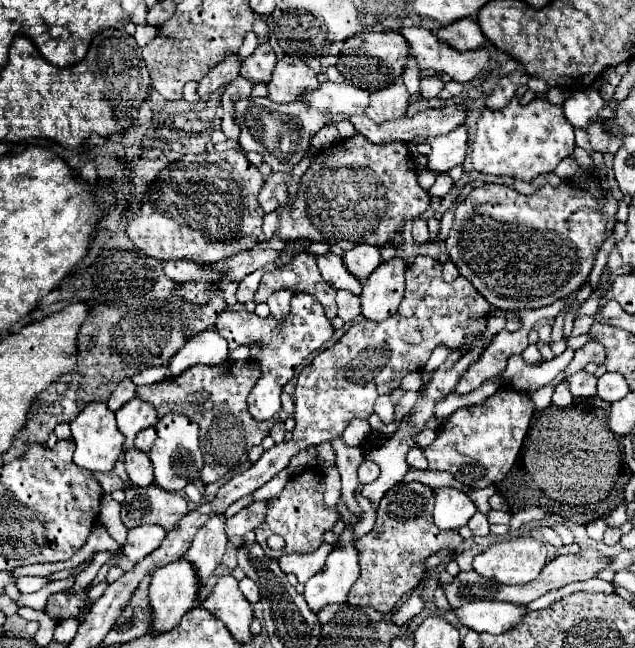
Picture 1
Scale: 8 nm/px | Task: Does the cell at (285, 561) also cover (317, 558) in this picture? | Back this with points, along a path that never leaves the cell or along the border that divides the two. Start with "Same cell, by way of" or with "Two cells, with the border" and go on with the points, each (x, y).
Same cell, by way of (301, 563)

